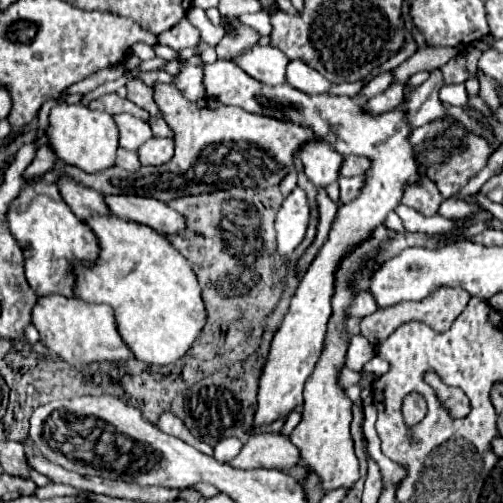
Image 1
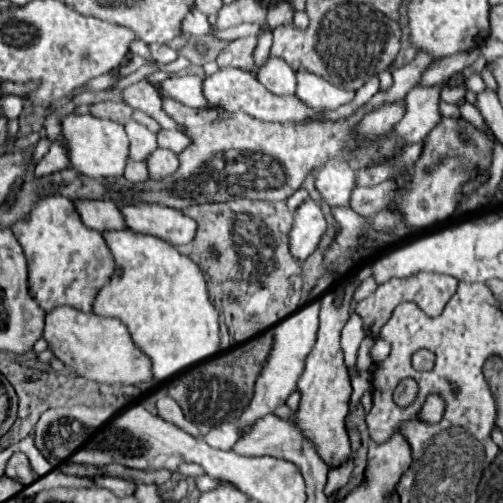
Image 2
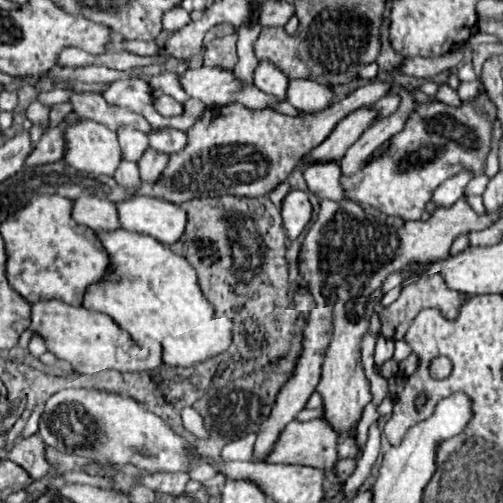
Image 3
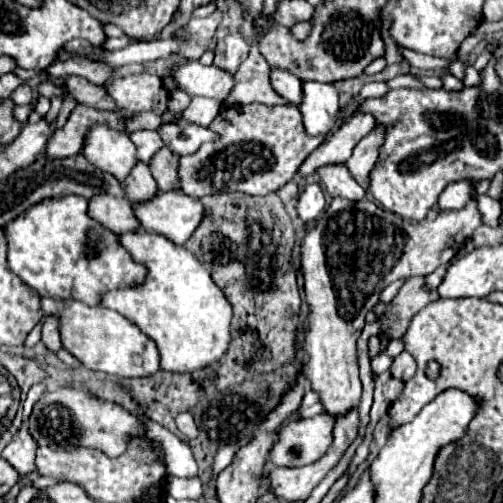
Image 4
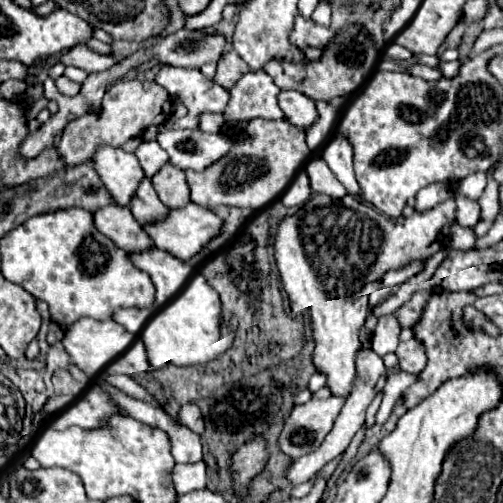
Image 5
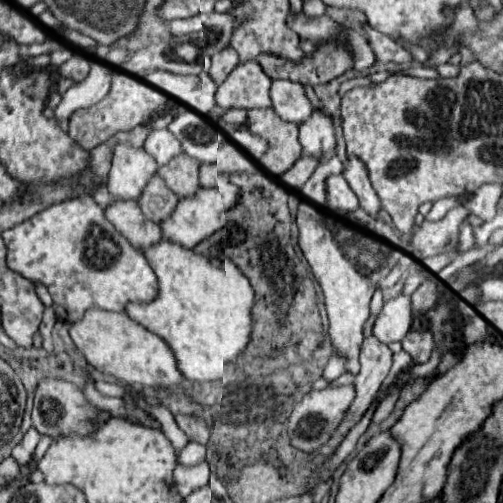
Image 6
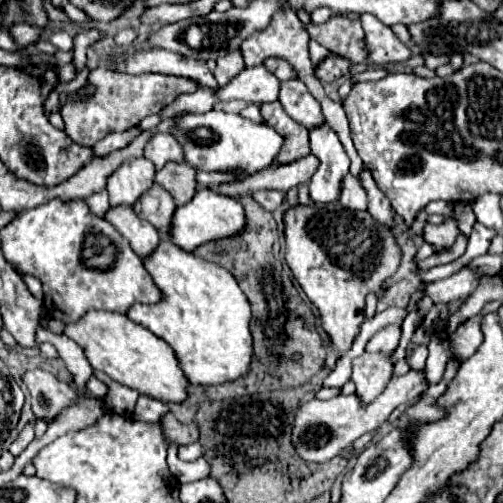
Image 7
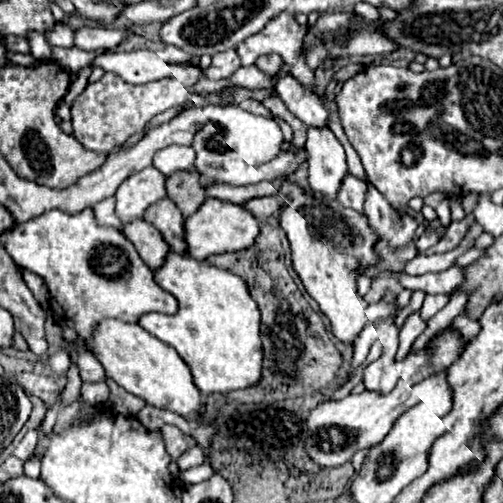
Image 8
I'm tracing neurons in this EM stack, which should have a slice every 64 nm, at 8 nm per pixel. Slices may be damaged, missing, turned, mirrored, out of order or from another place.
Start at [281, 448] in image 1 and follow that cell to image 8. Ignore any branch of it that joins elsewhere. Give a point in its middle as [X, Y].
[336, 430]

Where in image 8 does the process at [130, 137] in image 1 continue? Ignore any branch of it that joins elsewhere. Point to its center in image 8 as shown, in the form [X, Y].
[174, 157]

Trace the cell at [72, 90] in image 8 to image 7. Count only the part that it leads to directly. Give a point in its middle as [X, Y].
[84, 40]

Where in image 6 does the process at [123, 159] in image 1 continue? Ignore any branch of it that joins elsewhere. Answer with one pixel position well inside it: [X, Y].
[157, 201]

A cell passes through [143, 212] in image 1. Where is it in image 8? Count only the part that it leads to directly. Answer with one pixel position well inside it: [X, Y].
[218, 227]

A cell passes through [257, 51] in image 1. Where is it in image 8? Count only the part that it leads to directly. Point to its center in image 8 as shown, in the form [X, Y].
[306, 107]

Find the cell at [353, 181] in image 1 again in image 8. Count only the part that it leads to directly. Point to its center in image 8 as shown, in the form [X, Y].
[469, 129]

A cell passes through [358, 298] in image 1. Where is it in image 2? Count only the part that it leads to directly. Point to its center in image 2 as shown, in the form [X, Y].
[365, 289]

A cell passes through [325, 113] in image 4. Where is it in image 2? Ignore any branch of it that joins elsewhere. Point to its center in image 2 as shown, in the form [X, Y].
[312, 90]

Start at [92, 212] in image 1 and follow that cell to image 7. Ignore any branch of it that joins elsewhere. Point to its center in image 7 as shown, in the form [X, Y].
[141, 235]

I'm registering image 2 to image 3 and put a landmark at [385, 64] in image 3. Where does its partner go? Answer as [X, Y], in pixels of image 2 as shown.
[398, 67]

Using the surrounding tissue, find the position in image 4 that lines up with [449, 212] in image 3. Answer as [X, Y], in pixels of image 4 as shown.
[459, 209]

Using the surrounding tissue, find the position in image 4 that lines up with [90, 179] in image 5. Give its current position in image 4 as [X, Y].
[90, 169]

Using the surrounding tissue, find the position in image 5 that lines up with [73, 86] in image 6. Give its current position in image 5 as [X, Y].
[64, 100]

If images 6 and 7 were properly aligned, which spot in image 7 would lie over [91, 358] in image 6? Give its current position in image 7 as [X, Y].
[86, 356]

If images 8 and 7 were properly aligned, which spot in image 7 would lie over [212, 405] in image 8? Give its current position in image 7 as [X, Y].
[206, 399]

